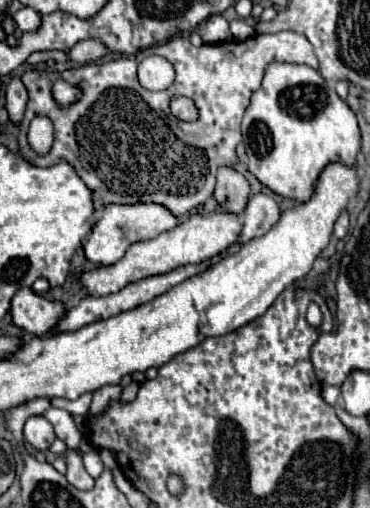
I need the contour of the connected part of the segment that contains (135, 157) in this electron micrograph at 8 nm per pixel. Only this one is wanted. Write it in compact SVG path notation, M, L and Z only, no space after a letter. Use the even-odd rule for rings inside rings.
M279 31L279 33L259 33L253 35L241 43L227 41L221 45L201 45L193 47L189 39L185 37L173 37L173 41L167 41L163 45L155 45L149 49L143 49L135 57L121 57L115 61L99 63L99 65L83 65L79 69L69 69L63 73L63 77L73 83L81 85L83 97L69 105L69 107L59 107L53 97L49 95L51 83L59 77L59 73L39 73L39 71L27 71L21 79L29 91L29 103L25 117L19 125L19 149L21 155L31 161L37 167L49 167L59 159L69 161L75 171L81 175L85 185L93 191L93 201L95 209L103 209L105 205L111 203L121 203L121 205L135 205L135 203L159 203L167 207L175 217L187 215L193 211L193 207L205 203L215 189L215 173L221 165L235 165L237 163L237 153L235 147L241 141L241 117L249 105L251 93L261 85L261 77L265 71L265 65L269 61L285 61L285 63L303 63L313 69L319 69L319 61L315 57L313 45L309 41L295 33L295 31ZM149 55L161 55L165 57L177 77L171 87L165 91L147 91L141 87L137 81L137 59L145 59ZM171 97L189 97L197 107L199 119L195 123L179 123L171 111L169 111L169 101ZM45 115L51 119L55 127L55 141L53 147L47 155L37 155L29 143L27 143L27 129L33 117Z

